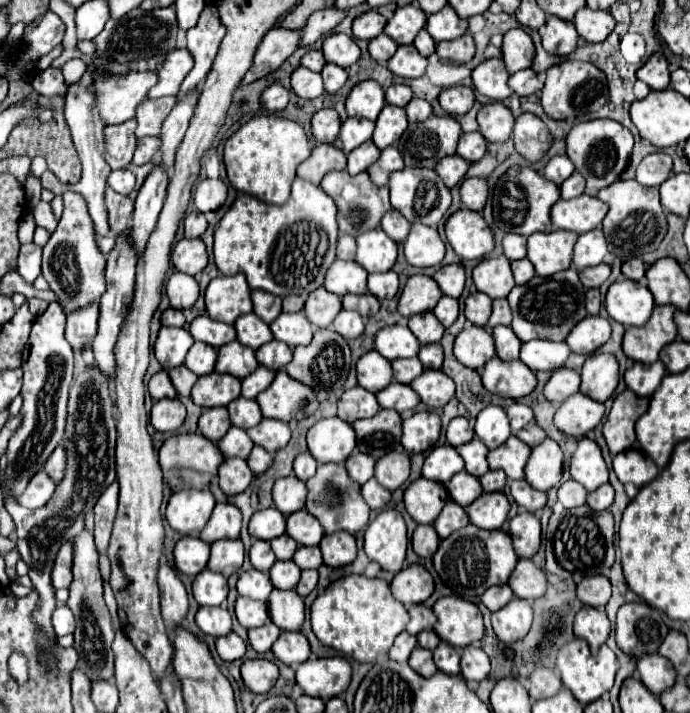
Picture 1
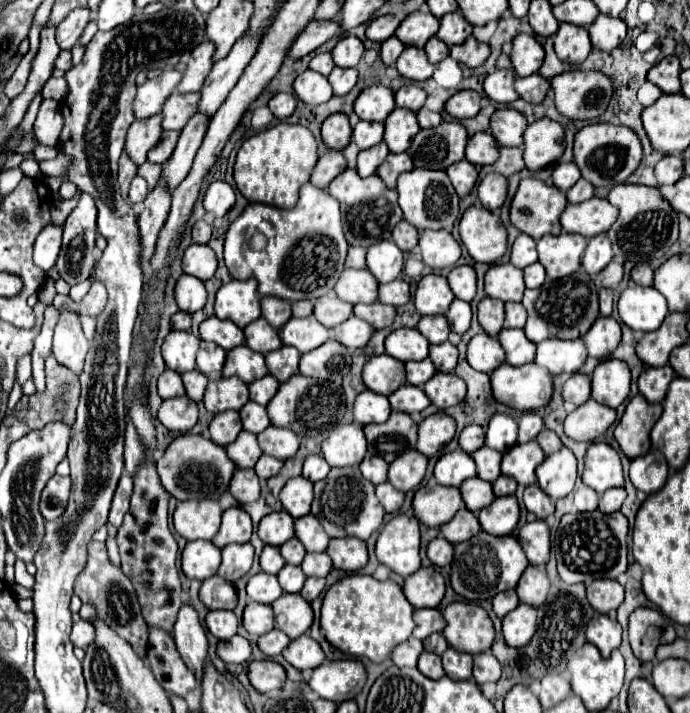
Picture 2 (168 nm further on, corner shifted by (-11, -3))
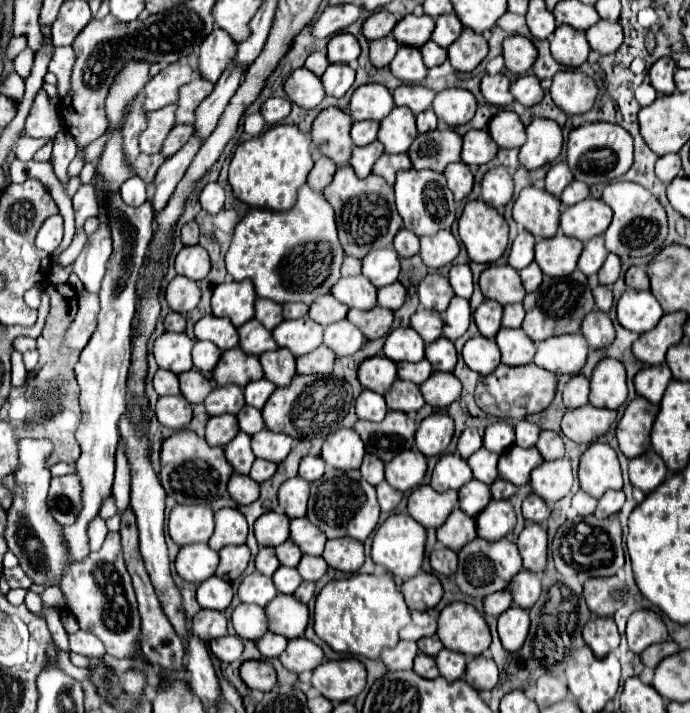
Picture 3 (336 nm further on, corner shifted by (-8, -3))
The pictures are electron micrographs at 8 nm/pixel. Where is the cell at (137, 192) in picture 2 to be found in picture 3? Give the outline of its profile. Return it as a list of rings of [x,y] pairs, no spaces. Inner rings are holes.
[[[132,176],[120,186],[120,194],[128,206],[140,206],[146,202],[146,184],[142,182],[142,178]]]

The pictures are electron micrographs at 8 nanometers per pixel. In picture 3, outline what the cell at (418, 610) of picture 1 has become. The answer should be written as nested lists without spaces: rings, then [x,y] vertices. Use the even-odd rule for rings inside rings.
[[[414,610],[410,624],[400,630],[400,638],[402,640],[420,640],[424,636],[434,636],[436,628],[438,628],[436,618],[432,618],[428,612]]]

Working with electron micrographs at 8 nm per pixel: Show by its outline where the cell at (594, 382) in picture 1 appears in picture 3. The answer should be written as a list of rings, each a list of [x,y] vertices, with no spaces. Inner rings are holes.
[[[604,358],[596,364],[590,378],[590,404],[596,408],[616,410],[626,402],[626,370],[614,358]]]

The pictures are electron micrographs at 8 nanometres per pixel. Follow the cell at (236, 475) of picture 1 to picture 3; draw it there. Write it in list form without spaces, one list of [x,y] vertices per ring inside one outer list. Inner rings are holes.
[[[234,472],[230,476],[228,492],[230,492],[230,496],[232,496],[232,500],[236,504],[252,504],[258,498],[258,494],[260,494],[258,484],[250,476],[238,474],[238,472]]]

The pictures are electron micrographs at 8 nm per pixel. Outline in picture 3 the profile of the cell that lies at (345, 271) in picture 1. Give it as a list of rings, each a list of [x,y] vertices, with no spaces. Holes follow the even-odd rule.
[[[362,274],[340,278],[332,286],[332,296],[348,308],[372,310],[376,306],[376,286]]]

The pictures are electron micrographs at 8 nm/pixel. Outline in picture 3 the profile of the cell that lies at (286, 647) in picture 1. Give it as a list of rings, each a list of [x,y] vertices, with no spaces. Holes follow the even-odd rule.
[[[304,636],[288,640],[288,648],[280,656],[280,662],[290,672],[296,672],[296,674],[306,672],[306,670],[314,670],[322,660],[324,660],[322,648]]]

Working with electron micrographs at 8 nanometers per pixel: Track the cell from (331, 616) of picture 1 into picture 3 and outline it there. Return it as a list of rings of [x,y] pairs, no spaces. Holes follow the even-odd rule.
[[[352,574],[342,580],[328,582],[316,596],[314,630],[316,636],[334,652],[350,652],[376,660],[384,648],[398,644],[398,632],[408,624],[408,620],[410,610],[392,574]]]

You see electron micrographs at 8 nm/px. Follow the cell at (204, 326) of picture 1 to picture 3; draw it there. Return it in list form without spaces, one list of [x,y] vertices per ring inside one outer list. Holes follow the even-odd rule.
[[[204,316],[194,326],[196,340],[210,340],[220,350],[230,350],[238,346],[238,330],[232,326],[230,320],[216,318],[216,316]]]

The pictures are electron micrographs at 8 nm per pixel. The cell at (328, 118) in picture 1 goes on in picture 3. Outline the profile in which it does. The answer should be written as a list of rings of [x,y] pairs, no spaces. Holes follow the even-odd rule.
[[[340,108],[322,110],[312,124],[312,142],[322,150],[324,156],[334,160],[338,166],[348,164],[352,156],[350,126],[350,116]]]

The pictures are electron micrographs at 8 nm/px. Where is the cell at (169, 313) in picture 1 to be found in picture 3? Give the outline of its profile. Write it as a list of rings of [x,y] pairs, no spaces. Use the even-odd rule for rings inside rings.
[[[170,312],[166,318],[164,318],[164,326],[168,332],[184,332],[186,328],[186,318],[182,314],[176,314],[176,312]]]

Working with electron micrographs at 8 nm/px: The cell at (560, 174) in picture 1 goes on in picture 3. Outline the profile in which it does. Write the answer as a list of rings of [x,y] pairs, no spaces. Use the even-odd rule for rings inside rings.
[[[560,162],[560,164],[554,164],[548,174],[546,174],[546,190],[554,196],[560,196],[562,190],[572,182],[572,172],[568,168],[568,164]]]

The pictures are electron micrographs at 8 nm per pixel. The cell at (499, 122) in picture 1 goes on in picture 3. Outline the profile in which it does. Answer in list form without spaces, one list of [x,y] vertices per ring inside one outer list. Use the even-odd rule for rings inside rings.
[[[500,110],[488,124],[488,132],[492,140],[500,148],[520,148],[526,140],[524,134],[524,124],[520,122],[516,112],[510,110]]]

